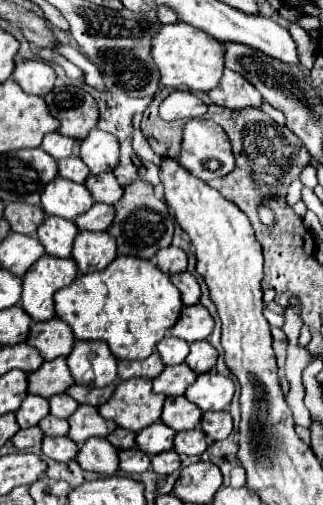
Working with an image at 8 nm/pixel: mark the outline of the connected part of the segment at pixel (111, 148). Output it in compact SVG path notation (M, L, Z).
M93 129L87 139L81 143L79 157L91 169L91 173L113 171L119 165L119 143L115 135Z

